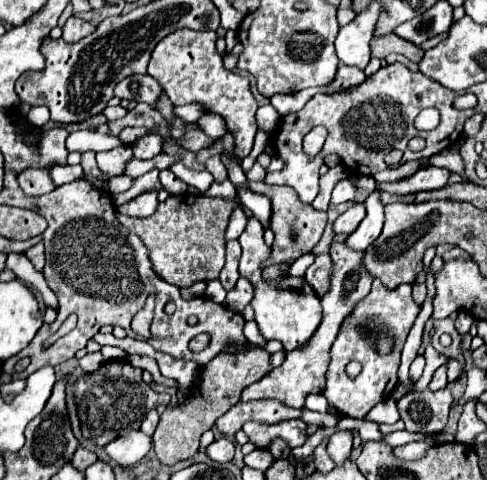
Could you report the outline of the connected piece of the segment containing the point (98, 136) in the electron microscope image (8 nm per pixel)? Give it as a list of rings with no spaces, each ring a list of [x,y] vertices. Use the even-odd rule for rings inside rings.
[[[103,124],[98,131],[76,131],[68,135],[66,148],[68,152],[86,153],[86,151],[108,151],[116,145],[123,145],[120,139],[116,139],[109,131],[108,124]]]

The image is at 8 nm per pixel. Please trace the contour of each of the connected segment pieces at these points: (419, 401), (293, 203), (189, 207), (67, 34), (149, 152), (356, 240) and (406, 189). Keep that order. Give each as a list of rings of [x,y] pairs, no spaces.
[[[450,389],[440,391],[412,391],[398,401],[400,419],[406,423],[406,431],[438,433],[446,425],[448,411],[452,407]]]
[[[246,183],[246,189],[266,195],[272,203],[272,217],[270,217],[270,229],[274,231],[274,243],[272,243],[272,253],[270,257],[264,261],[262,269],[270,267],[270,265],[292,265],[300,255],[310,253],[314,249],[314,245],[320,241],[324,227],[326,227],[326,213],[316,211],[312,205],[302,205],[298,201],[298,195],[292,189],[286,187],[272,187],[266,183]]]
[[[194,193],[170,195],[162,201],[150,217],[128,217],[116,213],[118,221],[128,227],[132,233],[140,235],[144,245],[150,251],[152,269],[168,283],[176,287],[190,287],[198,281],[212,281],[220,275],[224,267],[224,245],[226,245],[226,227],[234,207],[240,207],[240,197],[202,197]]]
[[[70,17],[62,29],[64,29],[62,39],[64,39],[66,43],[76,43],[76,41],[80,41],[80,39],[84,39],[86,35],[90,35],[90,33],[96,31],[94,25],[86,23],[86,21],[78,19],[78,17]]]
[[[150,133],[137,139],[131,147],[135,158],[151,159],[162,152],[162,137],[156,133]]]
[[[376,189],[374,193],[370,193],[370,197],[366,199],[366,217],[360,223],[360,227],[346,239],[346,243],[352,249],[368,249],[378,235],[382,233],[382,225],[384,225],[384,205],[380,201],[380,189]]]
[[[424,167],[416,171],[412,177],[406,177],[394,183],[380,183],[378,187],[394,195],[408,195],[408,193],[418,193],[418,191],[442,189],[448,183],[448,177],[450,177],[450,171],[444,167]]]

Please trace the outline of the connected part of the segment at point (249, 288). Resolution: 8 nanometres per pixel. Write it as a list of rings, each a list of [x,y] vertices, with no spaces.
[[[240,277],[238,283],[234,285],[234,289],[228,291],[228,297],[225,298],[224,305],[233,311],[241,313],[250,303],[254,294],[254,285],[250,283],[250,279]]]

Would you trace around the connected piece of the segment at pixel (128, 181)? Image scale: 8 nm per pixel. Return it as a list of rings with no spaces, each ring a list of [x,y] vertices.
[[[123,174],[109,181],[108,187],[112,195],[127,191],[132,186],[132,179],[132,177]]]

